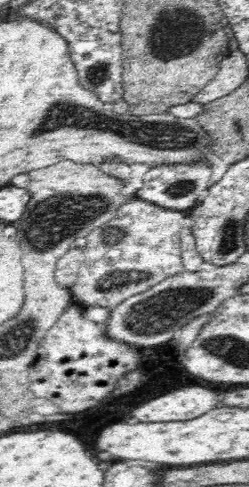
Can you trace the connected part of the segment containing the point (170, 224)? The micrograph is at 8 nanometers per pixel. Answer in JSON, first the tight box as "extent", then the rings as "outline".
{"extent":[70,197,186,309],"outline":[[[136,197],[120,206],[115,216],[97,234],[105,238],[105,290],[99,282],[87,282],[85,286],[75,284],[70,288],[72,300],[84,308],[103,306],[113,309],[126,298],[149,290],[158,282],[175,276],[184,270],[180,243],[181,220],[186,212],[155,206]]]}

